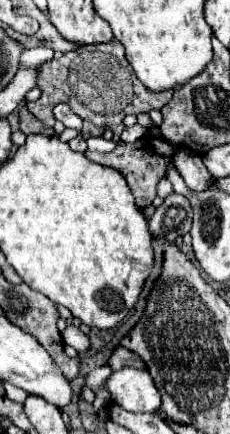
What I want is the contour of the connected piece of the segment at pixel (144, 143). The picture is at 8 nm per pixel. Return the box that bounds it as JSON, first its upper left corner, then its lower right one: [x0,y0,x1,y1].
[86,133,176,209]

